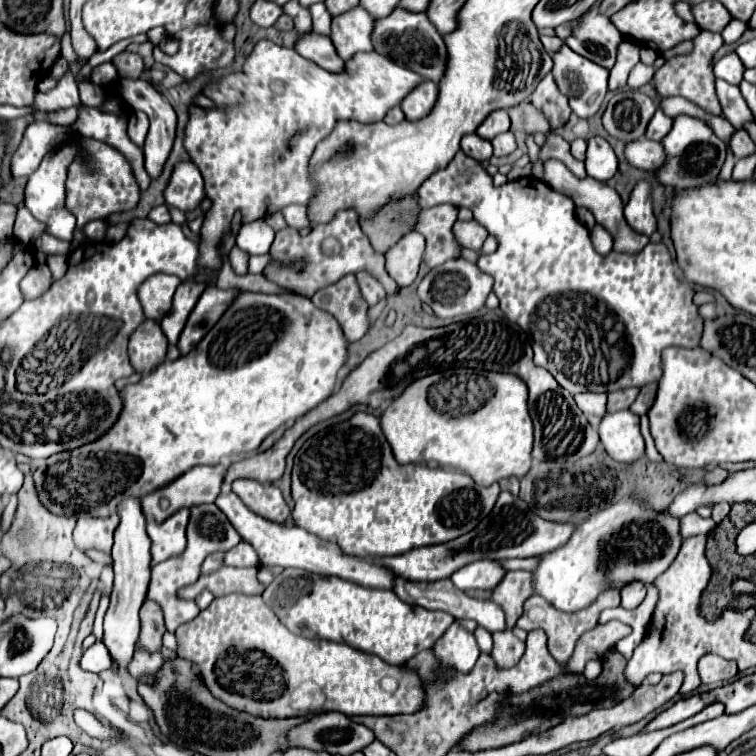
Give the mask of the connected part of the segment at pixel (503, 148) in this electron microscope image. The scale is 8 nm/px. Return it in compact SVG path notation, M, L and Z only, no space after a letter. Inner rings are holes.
M506 131L506 133L500 133L494 141L494 157L506 157L510 155L512 151L516 151L516 139L514 139L514 133L512 131Z

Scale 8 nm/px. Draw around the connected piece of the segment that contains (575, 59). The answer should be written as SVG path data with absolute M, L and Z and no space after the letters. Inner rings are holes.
M564 45L560 49L560 53L554 53L552 55L554 59L554 69L552 69L552 75L558 83L558 89L560 93L564 93L570 101L570 107L572 111L582 117L582 119L590 119L596 115L596 111L600 109L606 93L608 93L608 69L580 57L578 53L574 53L572 49L568 49L568 45Z

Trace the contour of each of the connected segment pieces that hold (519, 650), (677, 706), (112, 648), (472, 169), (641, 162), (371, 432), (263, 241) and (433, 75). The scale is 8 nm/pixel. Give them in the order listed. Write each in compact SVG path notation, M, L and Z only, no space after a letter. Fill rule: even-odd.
M504 631L504 633L494 633L494 649L492 649L492 659L508 669L512 665L516 665L520 661L520 657L524 655L524 649L526 649L526 643L516 639L512 633Z
M684 697L680 701L676 701L672 707L664 709L662 713L658 713L646 727L644 727L644 733L650 733L650 731L656 731L656 729L664 729L664 727L670 727L670 725L676 725L696 713L700 713L704 707L708 707L712 701L700 701L700 697Z
M126 497L118 505L120 523L114 531L114 547L112 547L112 561L114 561L114 589L112 601L104 617L104 635L102 643L106 645L108 653L116 661L120 671L128 671L128 665L134 657L134 649L140 635L140 607L146 599L148 581L150 581L150 537L146 535L146 515L142 511L140 499Z
M456 153L448 167L430 175L418 193L424 209L440 203L472 209L476 221L498 239L500 245L492 255L478 257L478 267L494 277L494 293L500 299L504 315L532 337L534 363L548 369L572 395L582 391L610 393L658 381L662 377L662 351L666 347L696 347L700 343L702 319L692 301L696 291L676 277L674 261L664 241L648 243L638 253L610 251L608 255L600 255L590 241L590 231L576 219L572 199L556 193L536 177L494 187L484 167L464 153ZM570 357L598 357L598 363L596 359L590 361L590 369L584 369L586 375L578 375Z
M640 137L636 141L626 143L624 157L626 157L626 163L630 163L632 167L652 173L664 163L664 149L658 141Z
M356 413L350 421L344 421L344 423L338 423L322 433L318 433L316 437L308 439L306 445L298 451L296 459L294 459L294 469L292 469L292 497L294 497L294 511L292 511L292 519L294 519L294 525L296 527L304 527L306 531L310 531L312 535L324 539L324 541L330 541L330 543L336 543L346 555L354 555L354 557L384 557L384 555L402 555L402 553L408 553L412 549L418 549L418 547L426 547L426 545L436 545L436 543L446 543L446 541L452 541L468 531L472 531L484 517L488 517L488 513L492 511L496 499L498 499L498 493L500 493L500 485L494 483L490 487L482 487L478 485L470 475L462 473L462 471L448 471L448 469L430 469L426 465L398 465L394 455L392 455L392 449L380 429L380 421L374 417L374 415L368 415L368 413Z
M264 219L244 223L236 237L236 245L248 255L266 255L272 241L274 241L274 229Z
M402 7L396 9L392 17L384 17L384 21L376 21L372 43L378 53L392 59L400 67L412 69L424 79L432 79L434 83L438 83L446 73L446 61L448 61L446 43L426 13L408 13Z

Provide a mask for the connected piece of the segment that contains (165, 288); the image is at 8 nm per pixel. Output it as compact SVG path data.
M152 275L144 285L140 285L140 303L144 307L144 315L152 321L160 321L170 309L172 299L182 281L174 275Z

